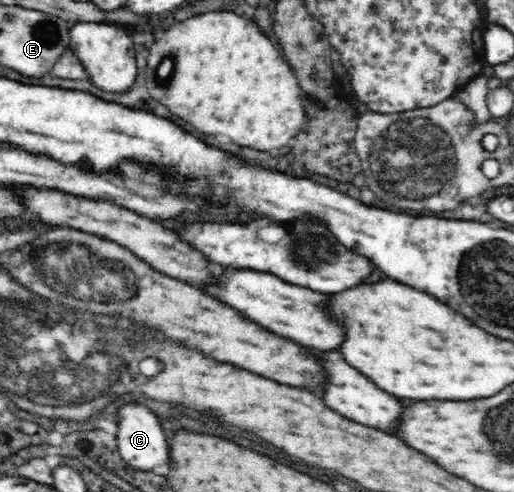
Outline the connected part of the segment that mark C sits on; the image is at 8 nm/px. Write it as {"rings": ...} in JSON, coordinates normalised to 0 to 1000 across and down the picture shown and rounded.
{"rings":[[[247,817],[232,829],[226,862],[230,866],[226,900],[237,935],[267,955],[298,955],[305,947],[325,947],[329,939],[325,886],[317,882],[309,854],[290,829],[263,817]]]}

